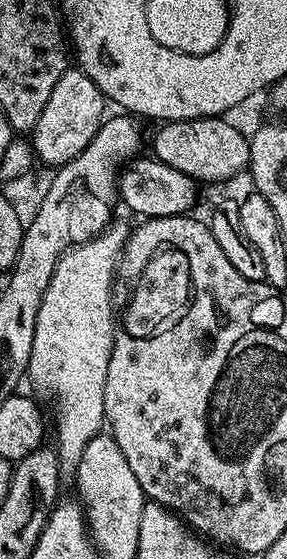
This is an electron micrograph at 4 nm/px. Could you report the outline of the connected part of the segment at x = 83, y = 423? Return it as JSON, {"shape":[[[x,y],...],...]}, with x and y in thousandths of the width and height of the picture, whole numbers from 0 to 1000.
{"shape":[[[404,401],[380,403],[362,417],[314,429],[310,435],[261,442],[254,447],[233,449],[226,456],[213,460],[195,476],[195,483],[181,490],[181,504],[171,506],[171,515],[157,522],[157,531],[146,535],[143,551],[132,556],[129,583],[115,597],[115,619],[111,633],[101,640],[101,655],[94,658],[98,687],[105,680],[108,691],[122,701],[153,710],[181,712],[195,723],[195,773],[202,776],[202,794],[195,792],[195,807],[202,810],[202,850],[206,860],[230,868],[244,868],[261,860],[268,853],[279,821],[289,819],[293,801],[324,787],[334,778],[352,775],[359,762],[366,760],[366,737],[359,733],[359,694],[362,683],[373,676],[373,655],[387,637],[387,619],[394,615],[397,596],[397,538],[390,540],[383,530],[390,526],[390,497],[397,494],[397,483],[404,479],[404,469],[418,458],[418,451],[439,433],[446,422],[443,411],[425,404],[404,404]]]}

